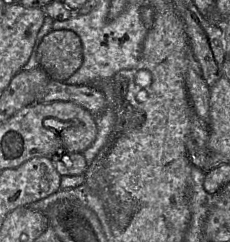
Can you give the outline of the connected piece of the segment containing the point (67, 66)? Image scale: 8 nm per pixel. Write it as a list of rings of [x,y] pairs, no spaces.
[[[69,29],[50,31],[38,46],[37,60],[52,80],[64,82],[83,63],[83,47],[79,35]]]

